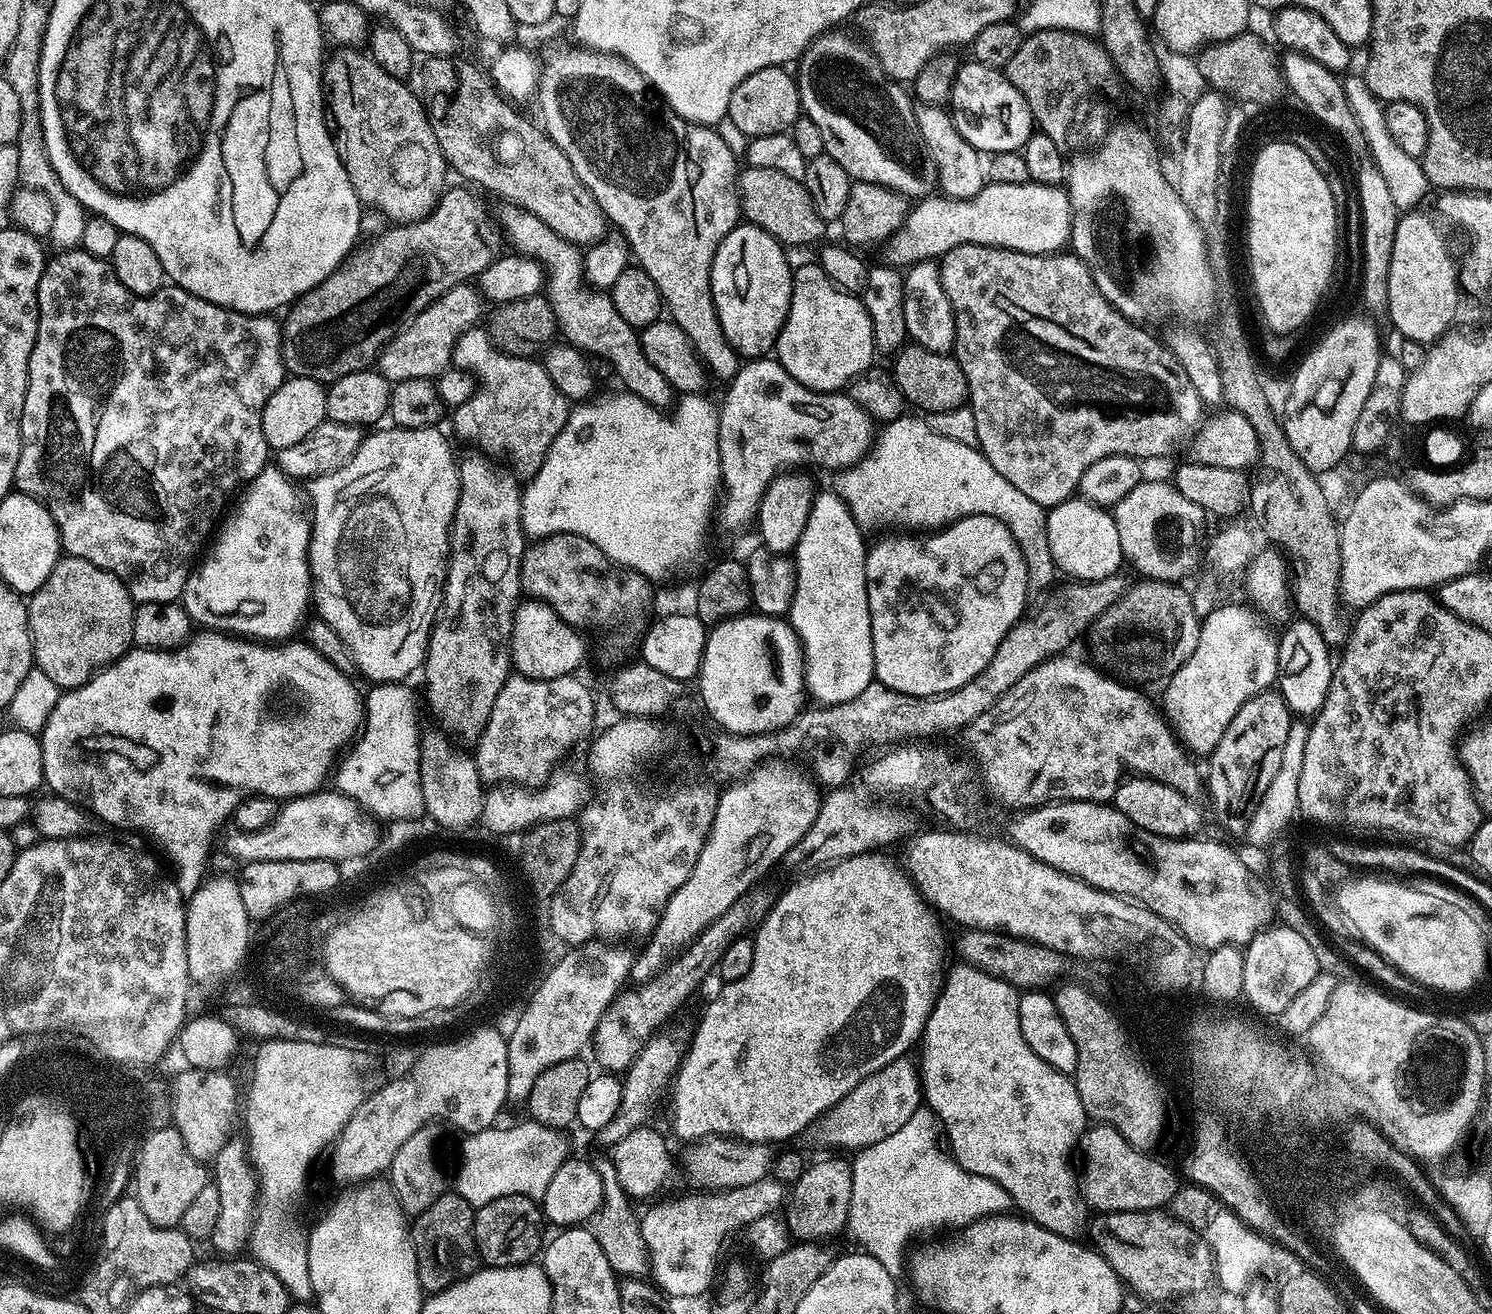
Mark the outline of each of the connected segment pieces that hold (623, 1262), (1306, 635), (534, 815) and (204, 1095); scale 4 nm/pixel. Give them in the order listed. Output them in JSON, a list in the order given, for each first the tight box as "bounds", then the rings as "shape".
[{"bounds":[586,1155,649,1278],"shape":[[[611,1155],[591,1157],[594,1171],[602,1181],[604,1203],[600,1209],[586,1222],[590,1234],[594,1234],[598,1246],[602,1246],[602,1254],[606,1254],[606,1262],[610,1262],[613,1272],[627,1274],[632,1278],[644,1278],[649,1275],[648,1247],[640,1233],[640,1216],[631,1208],[630,1198],[622,1190],[622,1182],[618,1182],[618,1173],[614,1170]]]},{"bounds":[1277,618,1334,716],"shape":[[[1303,618],[1293,619],[1278,638],[1277,687],[1287,702],[1289,711],[1298,716],[1315,715],[1324,704],[1334,667],[1330,646],[1324,634],[1313,623]]]},{"bounds":[483,772,584,836],"shape":[[[568,772],[565,776],[556,774],[549,783],[539,790],[531,790],[523,786],[496,786],[485,795],[483,821],[488,821],[490,827],[502,835],[508,836],[511,832],[523,834],[543,820],[562,820],[572,818],[579,813],[582,807],[580,795],[584,792],[584,780],[574,773]]]},{"bounds":[172,1068,240,1163],"shape":[[[186,1068],[172,1087],[172,1122],[182,1134],[187,1150],[200,1163],[213,1161],[232,1138],[234,1122],[240,1112],[240,1097],[233,1080],[225,1071]]]}]

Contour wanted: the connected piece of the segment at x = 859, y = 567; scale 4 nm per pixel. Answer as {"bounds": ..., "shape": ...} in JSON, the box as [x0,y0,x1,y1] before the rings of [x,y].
{"bounds":[786,491,876,706],"shape":[[[817,491],[810,510],[810,518],[806,518],[806,530],[802,530],[802,538],[798,542],[794,553],[796,589],[794,590],[794,602],[790,606],[786,619],[791,624],[792,629],[795,630],[797,638],[800,639],[800,647],[804,649],[804,680],[807,695],[811,699],[813,696],[816,699],[813,701],[819,702],[824,706],[850,702],[850,698],[858,698],[858,694],[862,694],[862,690],[866,690],[866,686],[874,683],[876,674],[874,670],[874,642],[870,634],[870,602],[866,598],[866,558],[868,557],[869,545],[867,543],[864,544],[863,535],[865,536],[865,533],[860,525],[857,524],[856,519],[850,514],[850,510],[842,502],[842,498],[836,495],[835,491]]]}

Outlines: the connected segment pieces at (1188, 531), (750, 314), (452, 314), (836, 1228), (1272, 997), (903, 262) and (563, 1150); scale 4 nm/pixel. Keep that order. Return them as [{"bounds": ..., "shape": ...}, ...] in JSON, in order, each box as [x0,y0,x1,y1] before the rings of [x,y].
[{"bounds":[1114,479,1206,582],"shape":[[[1145,479],[1116,504],[1114,515],[1125,561],[1132,563],[1141,577],[1180,582],[1199,566],[1200,556],[1202,564],[1206,514],[1190,498],[1182,498],[1175,483]]]},{"bounds":[712,222,793,358],"shape":[[[741,222],[718,246],[712,263],[712,297],[718,314],[718,322],[722,322],[722,334],[730,342],[737,354],[744,358],[764,358],[776,347],[776,339],[780,337],[782,326],[790,310],[792,297],[793,265],[788,265],[785,245],[775,240],[766,230],[755,224]]]},{"bounds":[378,283,482,382],"shape":[[[471,283],[456,284],[445,296],[440,296],[426,310],[422,310],[402,329],[395,338],[388,341],[380,350],[378,371],[389,382],[410,378],[439,377],[445,368],[453,363],[454,353],[460,336],[477,323],[480,316],[482,296]]]},{"bounds":[786,1154,852,1242],"shape":[[[828,1154],[825,1155],[828,1156],[825,1158],[825,1160],[812,1160],[811,1163],[809,1163],[808,1168],[804,1173],[802,1174],[802,1178],[798,1178],[798,1182],[794,1185],[791,1185],[790,1188],[790,1204],[792,1200],[792,1209],[789,1210],[788,1213],[786,1213],[786,1219],[788,1222],[788,1227],[789,1231],[792,1233],[793,1237],[797,1241],[803,1242],[806,1240],[814,1240],[817,1242],[822,1242],[825,1241],[828,1237],[826,1236],[834,1236],[838,1232],[845,1231],[846,1225],[848,1223],[848,1211],[850,1210],[850,1194],[852,1193],[852,1165],[849,1163],[849,1161],[846,1159],[845,1161],[843,1160],[842,1157],[843,1155],[840,1154]]]},{"bounds":[1243,926,1320,1018],"shape":[[[1269,926],[1257,934],[1243,949],[1244,983],[1243,999],[1253,1004],[1255,1011],[1264,1018],[1278,1018],[1290,1002],[1294,1002],[1297,994],[1302,994],[1310,982],[1314,982],[1320,971],[1318,958],[1314,958],[1314,950],[1306,943],[1302,934],[1283,926]]]},{"bounds":[882,183,1072,270],"shape":[[[985,183],[978,194],[965,200],[955,200],[953,196],[933,194],[925,196],[919,202],[913,203],[908,210],[908,217],[902,226],[882,244],[883,263],[901,270],[907,270],[914,264],[921,264],[924,260],[939,261],[950,250],[963,244],[985,244],[995,248],[1009,248],[1022,254],[1038,254],[1047,256],[1061,251],[1060,248],[1069,243],[1072,235],[1072,211],[1068,201],[1067,191],[1060,186],[1046,186],[1045,184],[1019,184],[1006,186],[1005,184]]]},{"bounds":[454,1118,569,1209],"shape":[[[524,1118],[521,1124],[509,1128],[493,1126],[463,1137],[460,1144],[460,1169],[454,1176],[454,1190],[473,1209],[481,1208],[486,1202],[503,1196],[525,1196],[531,1200],[543,1201],[550,1178],[558,1166],[569,1159],[568,1140],[559,1128],[547,1128],[531,1118]]]}]

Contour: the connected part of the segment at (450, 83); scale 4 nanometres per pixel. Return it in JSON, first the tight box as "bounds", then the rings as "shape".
{"bounds":[418,56,606,246],"shape":[[[429,56],[423,61],[424,65],[422,65],[421,68],[419,65],[418,68],[418,76],[420,72],[420,80],[424,83],[424,92],[422,91],[424,108],[428,111],[428,121],[434,130],[434,138],[438,138],[438,146],[440,147],[439,152],[444,156],[445,165],[447,165],[451,171],[453,168],[458,175],[465,176],[465,178],[469,180],[469,182],[467,181],[469,185],[477,184],[477,186],[472,186],[475,186],[477,189],[485,188],[486,191],[493,192],[494,195],[501,196],[504,200],[509,200],[507,202],[509,205],[523,208],[525,212],[534,214],[534,218],[546,222],[546,226],[550,226],[550,230],[554,230],[554,234],[566,238],[571,244],[577,246],[591,246],[595,244],[597,240],[601,240],[601,238],[606,235],[606,228],[604,228],[604,224],[606,225],[605,214],[598,206],[594,194],[590,194],[588,187],[578,178],[574,166],[570,166],[570,158],[566,158],[564,151],[548,137],[547,132],[544,131],[539,123],[533,122],[533,124],[531,124],[522,113],[515,112],[510,106],[512,104],[501,95],[497,85],[493,83],[487,75],[484,77],[472,64],[464,64],[459,68],[454,61],[455,59],[453,59],[452,56]]]}

